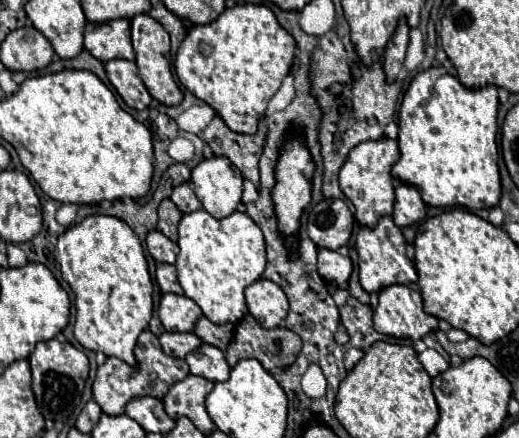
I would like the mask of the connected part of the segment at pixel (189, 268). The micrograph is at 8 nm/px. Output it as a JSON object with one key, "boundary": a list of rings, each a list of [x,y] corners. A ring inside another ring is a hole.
{"boundary":[[[193,211],[179,221],[177,277],[185,297],[193,299],[203,315],[217,325],[239,323],[247,315],[243,291],[265,271],[265,239],[249,215],[235,211],[227,219],[213,219],[207,211]]]}

